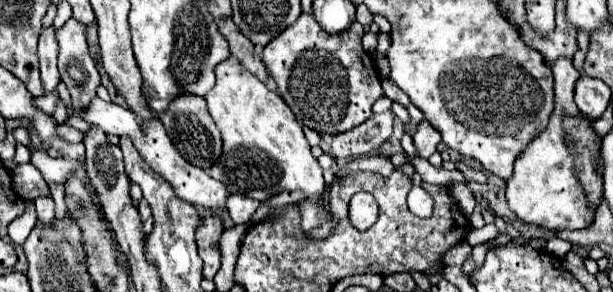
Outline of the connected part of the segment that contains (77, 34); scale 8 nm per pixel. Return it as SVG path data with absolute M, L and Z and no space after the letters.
M68 19L66 25L56 31L60 47L58 71L70 91L74 113L86 111L100 85L100 73L96 71L96 63L88 53L84 31L86 27L78 25L74 19Z

